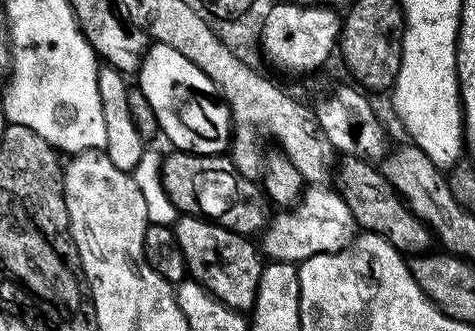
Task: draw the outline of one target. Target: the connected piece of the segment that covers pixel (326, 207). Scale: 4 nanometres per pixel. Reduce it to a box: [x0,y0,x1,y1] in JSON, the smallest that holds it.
[262,186,358,262]

